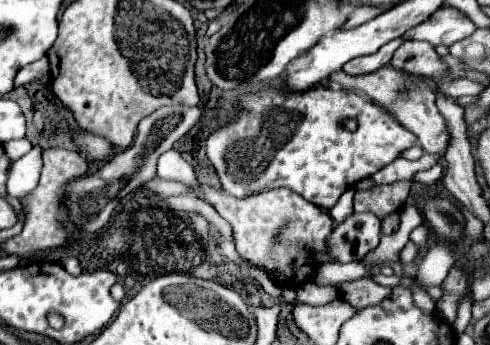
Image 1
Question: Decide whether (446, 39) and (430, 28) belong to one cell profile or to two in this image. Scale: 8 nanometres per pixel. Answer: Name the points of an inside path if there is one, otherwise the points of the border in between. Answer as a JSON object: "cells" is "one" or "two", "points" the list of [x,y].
{"cells":"one","points":[[453,34],[458,27]]}

